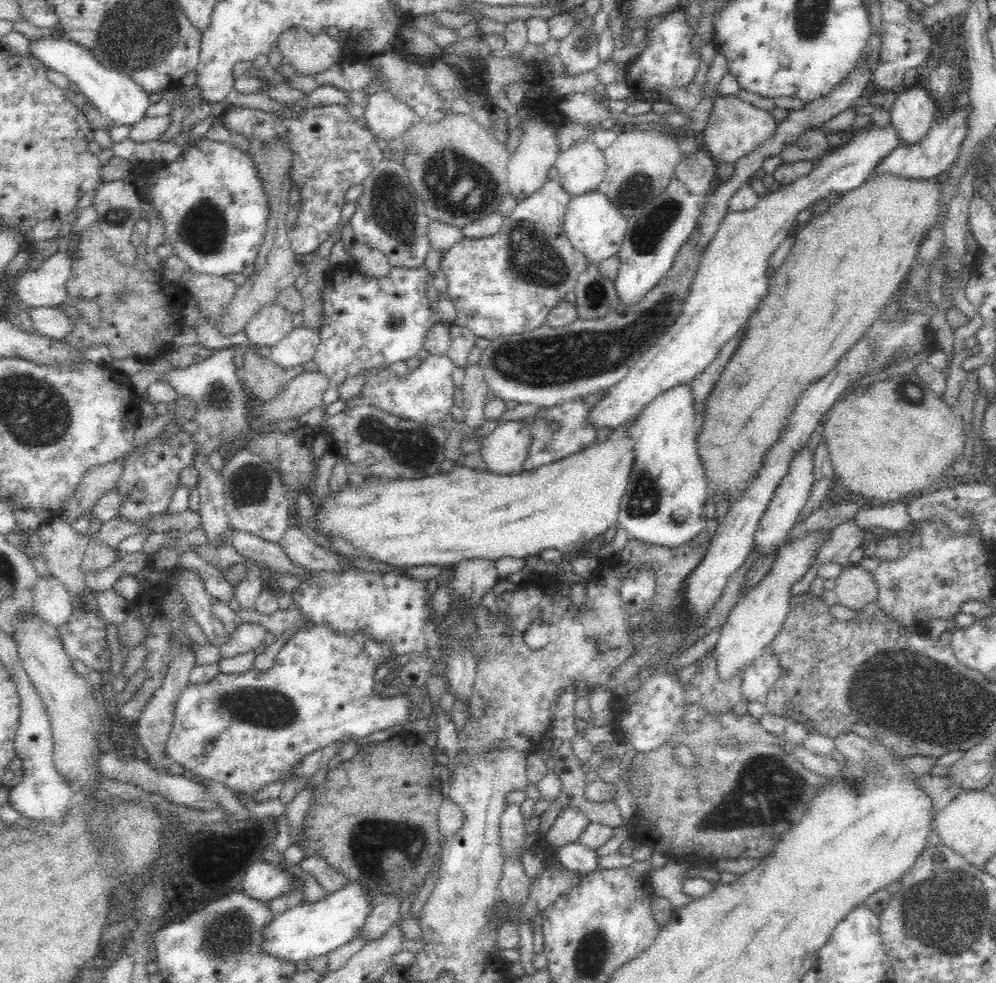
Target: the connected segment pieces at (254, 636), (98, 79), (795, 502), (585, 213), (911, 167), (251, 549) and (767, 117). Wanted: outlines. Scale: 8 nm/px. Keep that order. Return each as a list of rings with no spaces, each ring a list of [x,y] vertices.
[[[242,622],[220,648],[221,658],[233,658],[238,654],[254,651],[265,643],[266,631],[261,624]]]
[[[65,36],[41,37],[30,43],[29,56],[39,60],[46,68],[65,74],[68,80],[75,82],[86,100],[92,102],[104,115],[108,125],[131,127],[146,118],[145,112],[150,105],[149,93],[127,74],[106,68],[94,57],[94,53],[90,49],[73,43]]]
[[[804,446],[791,460],[788,472],[782,477],[776,492],[772,495],[770,504],[760,517],[754,536],[754,545],[752,546],[752,548],[755,546],[755,548],[761,550],[759,557],[776,552],[784,544],[783,540],[786,538],[788,531],[797,523],[796,518],[802,512],[815,482],[813,468],[813,453],[808,446]]]
[[[598,190],[572,197],[562,225],[574,249],[582,252],[589,262],[596,263],[620,253],[628,227],[627,218]]]
[[[967,107],[954,108],[948,112],[939,112],[930,126],[930,130],[920,142],[916,144],[900,144],[884,157],[876,166],[873,175],[890,173],[906,179],[930,179],[950,169],[957,159],[961,142],[967,131]]]
[[[234,529],[229,531],[229,538],[233,547],[246,558],[264,564],[265,568],[274,573],[292,574],[298,582],[307,581],[312,573],[297,562],[292,562],[282,550],[279,542],[264,540],[252,533]]]
[[[718,95],[714,99],[705,130],[701,133],[701,144],[716,161],[733,165],[740,158],[754,152],[764,140],[772,138],[776,124],[776,119],[770,111],[750,105],[739,99],[737,95]]]

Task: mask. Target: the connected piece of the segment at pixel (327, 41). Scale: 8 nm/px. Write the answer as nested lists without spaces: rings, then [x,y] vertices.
[[[299,26],[286,28],[278,36],[277,46],[300,75],[312,76],[340,61],[339,41],[327,34],[314,36]]]

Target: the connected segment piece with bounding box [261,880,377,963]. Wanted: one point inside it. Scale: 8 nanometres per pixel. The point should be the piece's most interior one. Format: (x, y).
(309, 930)

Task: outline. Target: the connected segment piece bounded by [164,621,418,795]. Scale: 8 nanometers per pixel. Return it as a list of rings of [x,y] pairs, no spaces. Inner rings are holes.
[[[306,622],[303,627],[300,627],[290,638],[286,641],[286,644],[282,646],[280,652],[276,656],[276,662],[274,666],[268,668],[264,672],[259,672],[256,669],[250,670],[243,674],[222,674],[219,673],[210,682],[204,682],[203,684],[191,685],[189,684],[182,690],[178,702],[176,702],[175,716],[173,719],[173,726],[170,730],[170,736],[164,744],[165,752],[168,754],[169,762],[178,762],[182,764],[185,770],[192,770],[196,779],[206,779],[206,781],[216,781],[225,784],[228,788],[231,788],[236,794],[259,792],[266,784],[275,781],[286,780],[286,777],[291,775],[293,768],[311,752],[316,752],[326,746],[330,746],[332,742],[336,740],[351,740],[363,741],[364,738],[374,732],[391,728],[395,725],[403,726],[405,719],[408,719],[409,715],[418,706],[417,703],[413,703],[411,698],[404,695],[392,696],[383,698],[380,695],[380,688],[374,685],[374,676],[378,666],[382,666],[382,662],[394,658],[394,649],[386,643],[378,643],[377,640],[370,638],[363,632],[337,632],[333,630],[331,626],[327,624],[314,624],[313,622]]]

